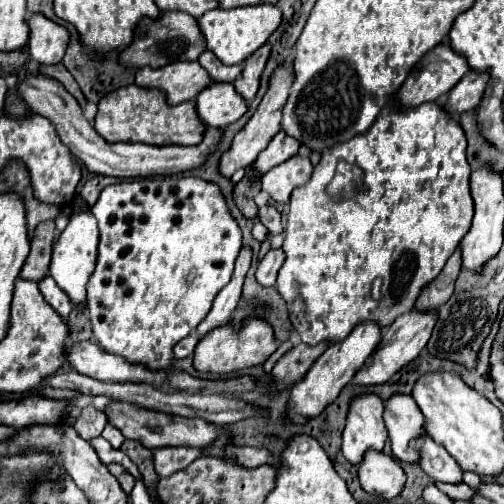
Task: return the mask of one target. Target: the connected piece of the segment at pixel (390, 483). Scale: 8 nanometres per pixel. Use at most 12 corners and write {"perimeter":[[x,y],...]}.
{"perimeter":[[366,452],[356,468],[368,494],[390,500],[404,470],[384,452]]}

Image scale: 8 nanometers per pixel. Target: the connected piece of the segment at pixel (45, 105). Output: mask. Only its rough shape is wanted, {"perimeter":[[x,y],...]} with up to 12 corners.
{"perimeter":[[46,74],[16,90],[90,172],[120,178],[200,168],[222,130],[198,146],[104,142],[80,104]]}

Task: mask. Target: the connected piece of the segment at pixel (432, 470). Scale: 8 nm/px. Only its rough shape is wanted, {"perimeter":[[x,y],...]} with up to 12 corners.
{"perimeter":[[430,436],[416,440],[430,478],[462,482],[462,468]]}

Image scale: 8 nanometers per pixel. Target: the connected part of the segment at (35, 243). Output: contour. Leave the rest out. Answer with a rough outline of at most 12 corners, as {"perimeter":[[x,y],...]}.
{"perimeter":[[40,222],[20,276],[42,280],[48,274],[54,222]]}

